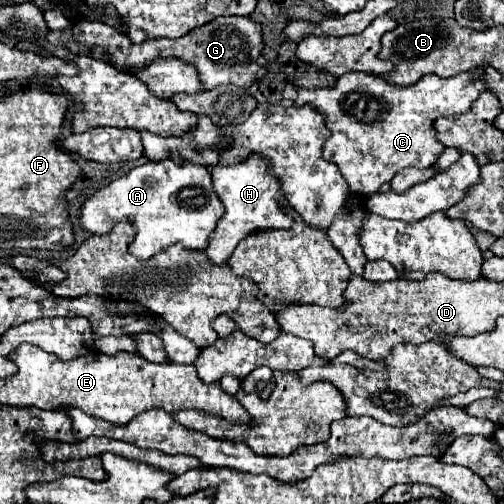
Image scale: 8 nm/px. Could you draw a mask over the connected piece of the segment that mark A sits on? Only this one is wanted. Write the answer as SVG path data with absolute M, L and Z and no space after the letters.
M165 159L139 165L107 187L97 189L83 201L79 221L85 231L101 235L109 233L117 221L127 219L137 229L129 251L137 259L149 259L175 243L183 243L185 249L203 249L221 215L223 205L213 191L209 169L193 163L177 165L173 159Z

